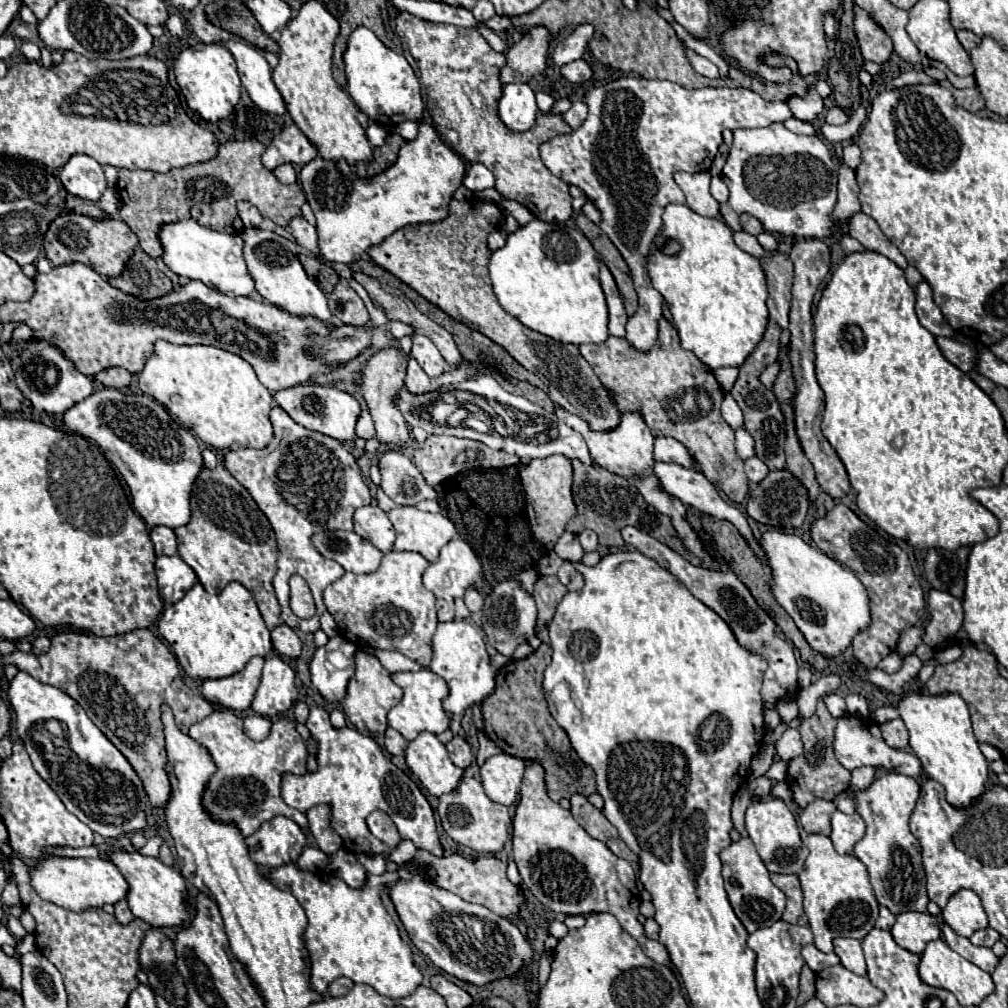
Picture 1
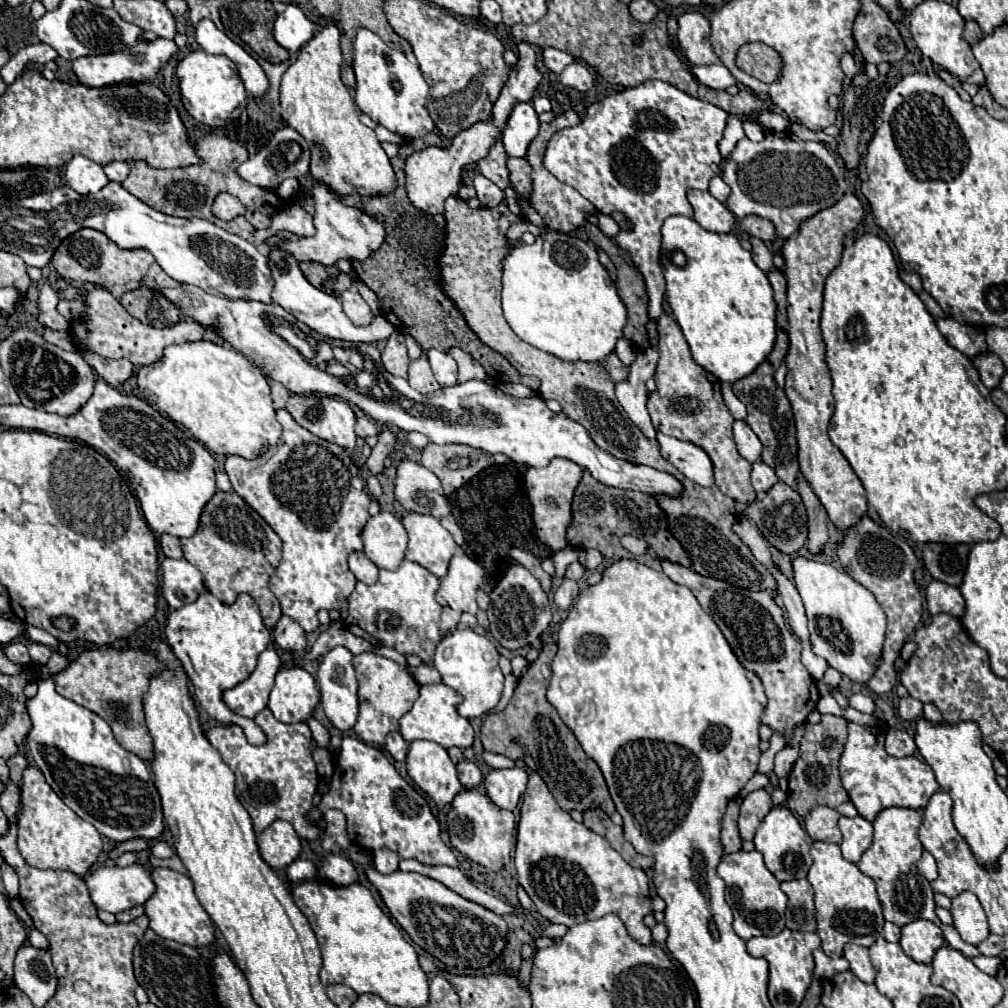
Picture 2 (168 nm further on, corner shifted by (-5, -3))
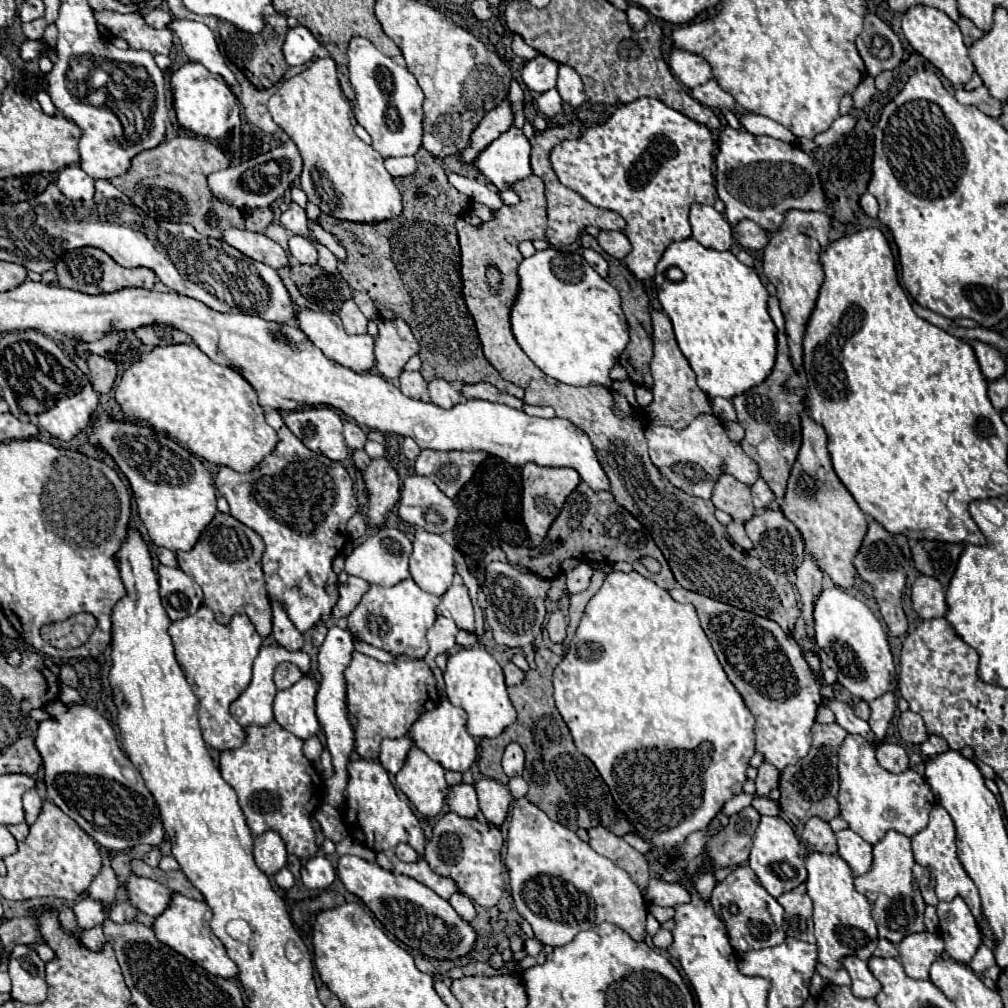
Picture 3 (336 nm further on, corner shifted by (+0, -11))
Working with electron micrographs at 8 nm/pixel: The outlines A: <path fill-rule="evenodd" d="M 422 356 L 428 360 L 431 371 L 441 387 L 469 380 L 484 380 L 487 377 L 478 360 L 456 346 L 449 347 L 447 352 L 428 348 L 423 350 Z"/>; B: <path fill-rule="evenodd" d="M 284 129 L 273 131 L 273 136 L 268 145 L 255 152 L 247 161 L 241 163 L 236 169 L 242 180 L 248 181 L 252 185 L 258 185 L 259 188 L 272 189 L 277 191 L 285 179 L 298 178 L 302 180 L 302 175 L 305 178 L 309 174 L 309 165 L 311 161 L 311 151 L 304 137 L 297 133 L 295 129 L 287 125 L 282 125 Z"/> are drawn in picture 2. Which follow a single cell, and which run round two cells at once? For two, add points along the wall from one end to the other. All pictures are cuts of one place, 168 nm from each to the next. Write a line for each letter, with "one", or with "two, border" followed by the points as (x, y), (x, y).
A: two, border (446, 352), (453, 358), (456, 364), (456, 378), (459, 381)
B: one

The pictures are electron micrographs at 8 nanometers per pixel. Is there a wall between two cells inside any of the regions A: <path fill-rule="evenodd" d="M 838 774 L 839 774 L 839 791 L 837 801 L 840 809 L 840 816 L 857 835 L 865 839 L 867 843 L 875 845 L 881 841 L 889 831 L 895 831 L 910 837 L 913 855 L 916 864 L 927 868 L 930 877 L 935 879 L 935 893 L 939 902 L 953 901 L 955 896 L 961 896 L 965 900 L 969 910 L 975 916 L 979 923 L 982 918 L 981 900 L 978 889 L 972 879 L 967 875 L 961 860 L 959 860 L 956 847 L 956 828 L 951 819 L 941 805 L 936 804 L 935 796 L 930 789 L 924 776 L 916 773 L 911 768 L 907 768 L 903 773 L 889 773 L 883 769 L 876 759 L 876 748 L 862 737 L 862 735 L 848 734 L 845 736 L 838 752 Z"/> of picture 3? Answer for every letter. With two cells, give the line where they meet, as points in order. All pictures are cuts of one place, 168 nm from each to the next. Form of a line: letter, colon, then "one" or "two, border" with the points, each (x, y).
A: two, border (936, 804), (931, 809), (925, 826), (910, 837)

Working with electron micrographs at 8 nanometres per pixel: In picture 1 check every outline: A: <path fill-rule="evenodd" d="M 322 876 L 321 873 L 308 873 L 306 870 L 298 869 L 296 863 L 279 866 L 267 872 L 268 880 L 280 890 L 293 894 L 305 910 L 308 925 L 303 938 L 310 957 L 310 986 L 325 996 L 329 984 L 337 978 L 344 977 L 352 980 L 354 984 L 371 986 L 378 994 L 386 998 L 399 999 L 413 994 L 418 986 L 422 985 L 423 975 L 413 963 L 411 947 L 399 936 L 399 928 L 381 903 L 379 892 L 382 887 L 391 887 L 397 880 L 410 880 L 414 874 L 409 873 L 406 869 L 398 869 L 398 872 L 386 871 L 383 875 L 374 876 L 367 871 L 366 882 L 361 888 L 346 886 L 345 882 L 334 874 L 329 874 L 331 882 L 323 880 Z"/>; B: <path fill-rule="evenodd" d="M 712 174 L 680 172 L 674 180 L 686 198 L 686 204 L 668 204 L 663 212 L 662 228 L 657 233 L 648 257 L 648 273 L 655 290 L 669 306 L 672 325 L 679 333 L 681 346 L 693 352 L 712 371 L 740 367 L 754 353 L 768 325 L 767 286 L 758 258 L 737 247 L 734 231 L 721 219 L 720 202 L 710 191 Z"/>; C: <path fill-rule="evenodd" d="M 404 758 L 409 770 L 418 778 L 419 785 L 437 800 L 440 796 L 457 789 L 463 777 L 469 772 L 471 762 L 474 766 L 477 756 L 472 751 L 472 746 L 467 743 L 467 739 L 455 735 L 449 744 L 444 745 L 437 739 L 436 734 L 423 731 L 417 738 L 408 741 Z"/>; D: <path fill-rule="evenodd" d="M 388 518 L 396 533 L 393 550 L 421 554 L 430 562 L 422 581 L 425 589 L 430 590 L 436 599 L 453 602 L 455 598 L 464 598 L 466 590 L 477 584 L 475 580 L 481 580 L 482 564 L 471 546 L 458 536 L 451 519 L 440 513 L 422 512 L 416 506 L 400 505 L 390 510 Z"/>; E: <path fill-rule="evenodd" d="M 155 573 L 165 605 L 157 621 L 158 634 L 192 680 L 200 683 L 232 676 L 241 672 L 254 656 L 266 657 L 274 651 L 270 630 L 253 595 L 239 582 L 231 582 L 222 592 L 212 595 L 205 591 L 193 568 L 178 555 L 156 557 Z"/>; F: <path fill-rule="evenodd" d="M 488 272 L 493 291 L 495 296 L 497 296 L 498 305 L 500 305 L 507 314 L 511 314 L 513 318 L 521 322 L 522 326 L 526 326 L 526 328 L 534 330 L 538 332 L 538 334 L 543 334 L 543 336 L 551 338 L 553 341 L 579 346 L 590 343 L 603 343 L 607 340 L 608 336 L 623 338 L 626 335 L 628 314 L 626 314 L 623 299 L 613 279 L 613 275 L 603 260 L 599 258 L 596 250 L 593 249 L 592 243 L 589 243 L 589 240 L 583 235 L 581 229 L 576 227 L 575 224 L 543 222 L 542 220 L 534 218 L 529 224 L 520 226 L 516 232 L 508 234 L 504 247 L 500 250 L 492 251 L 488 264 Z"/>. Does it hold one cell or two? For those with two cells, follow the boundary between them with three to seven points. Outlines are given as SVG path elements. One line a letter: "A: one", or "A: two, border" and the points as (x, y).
A: one
B: two, border (685, 205), (688, 205), (701, 215), (720, 218)
C: two, border (446, 745), (448, 757), (465, 773)
D: two, border (457, 536), (453, 537), (439, 551), (437, 560), (430, 563)
E: two, border (197, 580), (182, 597), (165, 606)
F: two, border (599, 258), (597, 260), (599, 280), (607, 306), (607, 328), (610, 335)

